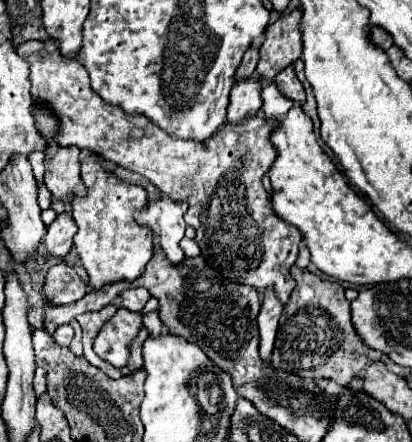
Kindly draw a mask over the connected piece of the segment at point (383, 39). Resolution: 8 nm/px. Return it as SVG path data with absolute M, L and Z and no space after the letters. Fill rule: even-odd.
M370 26L370 34L376 46L380 46L382 50L388 50L394 44L394 38L390 38L388 32L384 32L380 26Z

